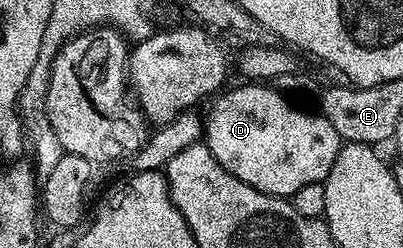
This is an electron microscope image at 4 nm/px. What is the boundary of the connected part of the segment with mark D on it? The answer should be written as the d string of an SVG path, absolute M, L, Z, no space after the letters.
M242 85L246 86L219 93L210 115L205 115L204 144L214 159L232 176L265 194L293 196L304 184L325 183L344 145L336 128L321 114L293 106L273 85Z

